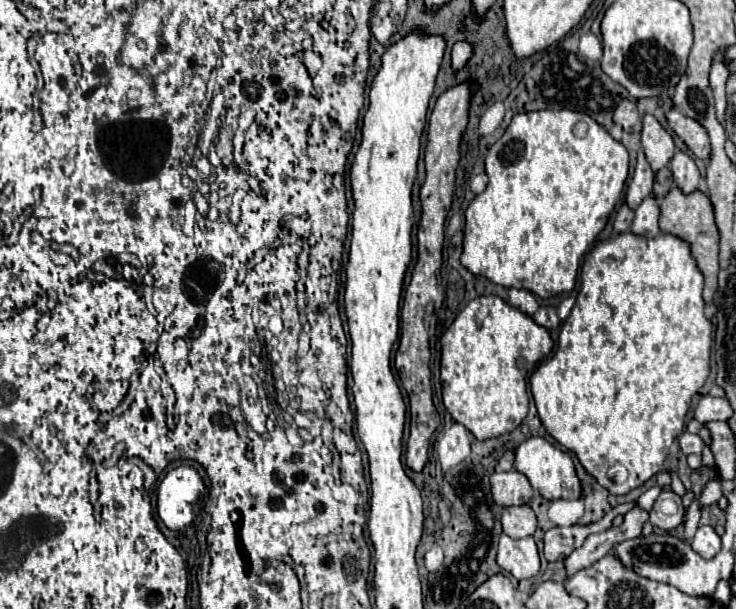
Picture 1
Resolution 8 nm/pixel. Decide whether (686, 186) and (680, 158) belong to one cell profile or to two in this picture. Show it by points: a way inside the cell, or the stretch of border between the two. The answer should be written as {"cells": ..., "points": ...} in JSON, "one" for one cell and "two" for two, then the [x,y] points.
{"cells":"one","points":[[683,183]]}

